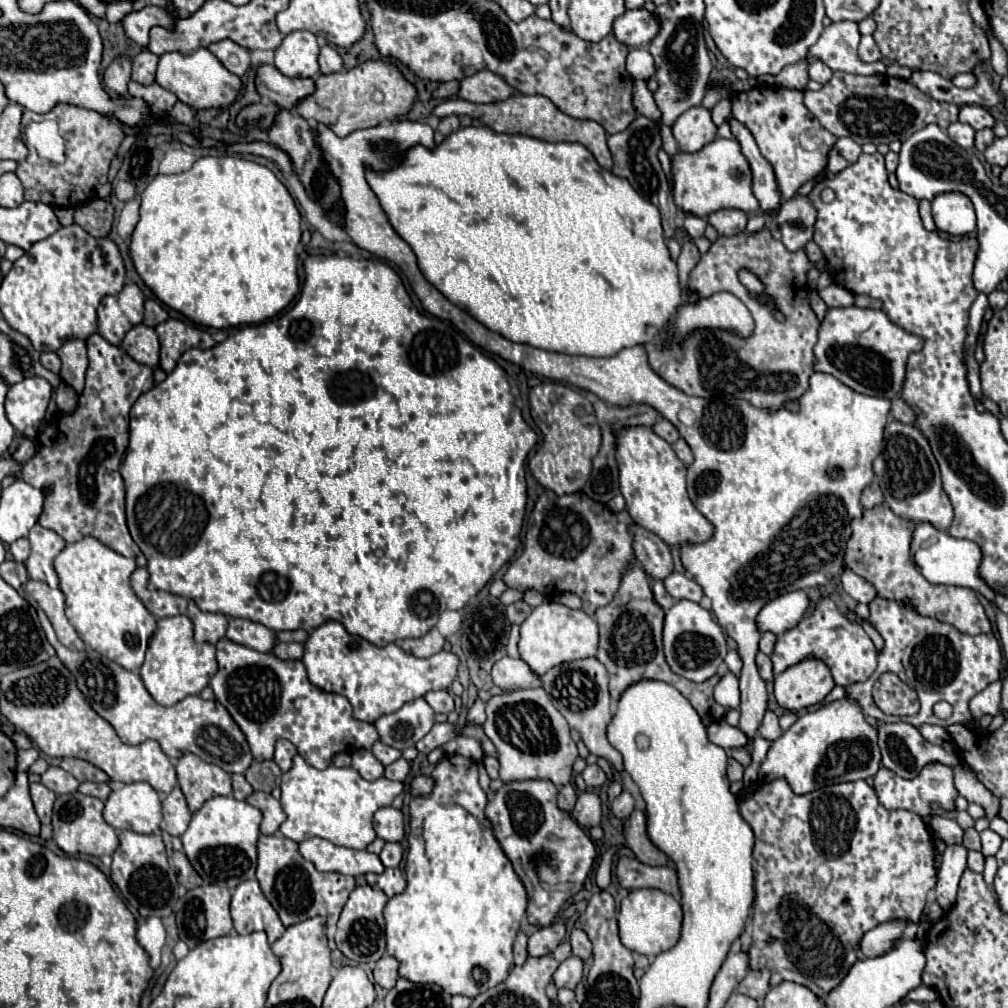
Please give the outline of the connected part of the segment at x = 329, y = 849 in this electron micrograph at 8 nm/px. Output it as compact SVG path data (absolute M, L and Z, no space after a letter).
M313 837L299 843L301 855L315 863L319 871L337 871L343 875L365 875L365 873L383 873L385 867L375 853L355 851L347 847L339 847L331 841Z

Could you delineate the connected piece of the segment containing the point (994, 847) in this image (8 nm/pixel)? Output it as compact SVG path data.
M985 829L981 833L981 853L985 857L991 857L999 851L999 847L1001 847L1001 837L997 833L993 833L991 829Z

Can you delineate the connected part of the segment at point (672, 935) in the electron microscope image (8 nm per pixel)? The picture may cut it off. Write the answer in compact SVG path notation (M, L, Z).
M635 889L629 891L629 895L621 901L617 921L619 921L621 943L631 951L651 957L671 949L679 941L683 913L681 905L671 895L659 889Z

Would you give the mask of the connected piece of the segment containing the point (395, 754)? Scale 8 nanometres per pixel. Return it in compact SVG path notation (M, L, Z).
M377 739L375 741L375 745L373 745L373 755L383 763L383 765L391 765L391 763L395 763L399 757L401 757L401 753L397 751L397 749L393 749L393 747L387 747L381 739Z

